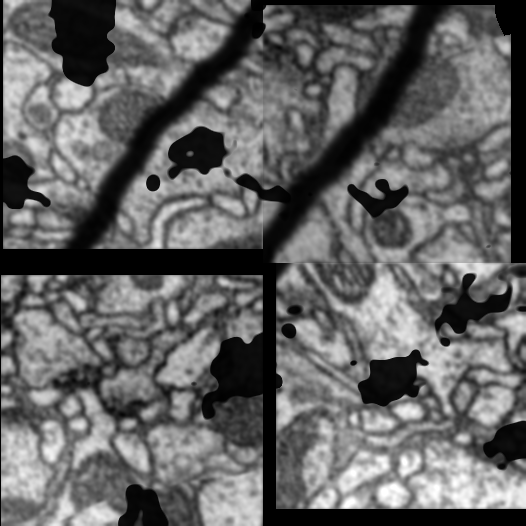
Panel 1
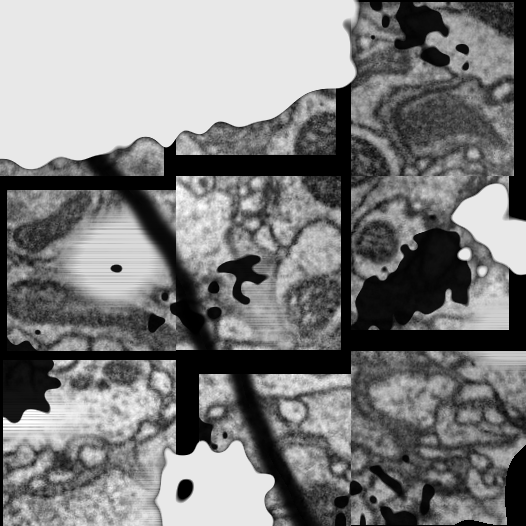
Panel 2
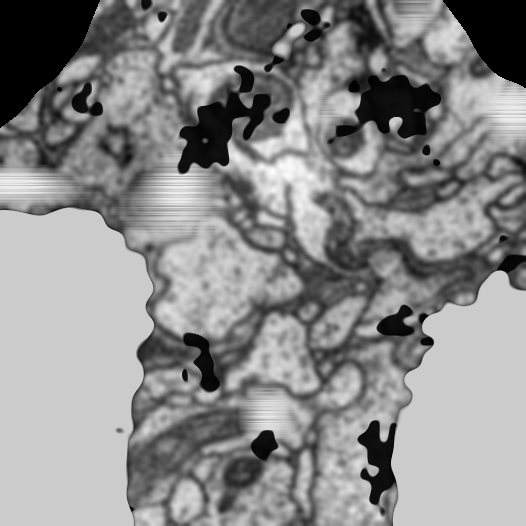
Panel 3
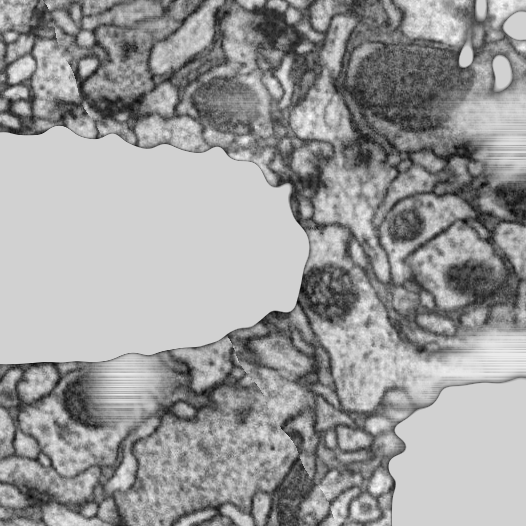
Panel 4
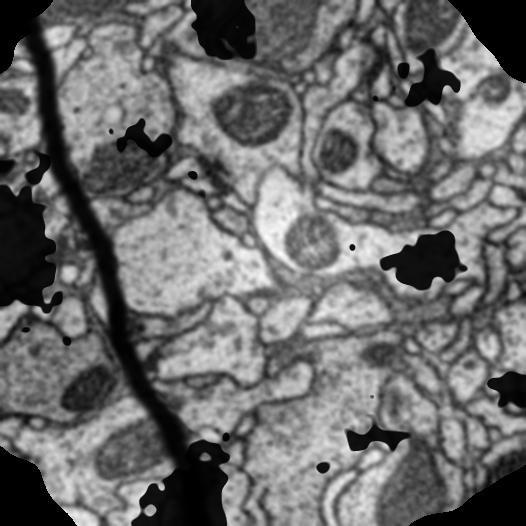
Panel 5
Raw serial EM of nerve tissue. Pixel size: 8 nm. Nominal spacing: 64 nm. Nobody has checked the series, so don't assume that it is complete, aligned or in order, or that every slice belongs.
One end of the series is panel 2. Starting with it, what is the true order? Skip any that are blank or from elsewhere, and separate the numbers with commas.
2, 3, 5, 1, 4

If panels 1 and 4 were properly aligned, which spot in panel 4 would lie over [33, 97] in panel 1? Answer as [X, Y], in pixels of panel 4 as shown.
[4, 382]

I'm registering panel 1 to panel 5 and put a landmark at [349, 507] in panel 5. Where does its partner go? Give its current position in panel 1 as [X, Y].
[182, 227]

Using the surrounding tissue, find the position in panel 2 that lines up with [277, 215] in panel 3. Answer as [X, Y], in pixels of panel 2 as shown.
[278, 238]

